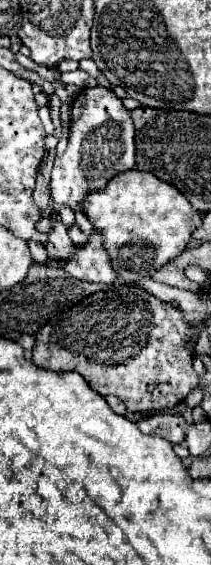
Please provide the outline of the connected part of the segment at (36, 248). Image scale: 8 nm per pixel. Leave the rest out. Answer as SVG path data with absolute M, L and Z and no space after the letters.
M28 242L28 246L31 252L32 259L35 263L44 265L48 261L48 255L46 247L37 242Z

